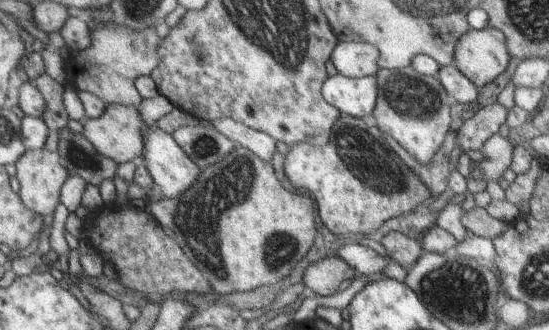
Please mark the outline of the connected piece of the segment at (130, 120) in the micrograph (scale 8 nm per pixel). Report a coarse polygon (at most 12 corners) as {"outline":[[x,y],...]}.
{"outline":[[107,103],[82,134],[103,156],[139,161],[145,122],[135,106]]}

